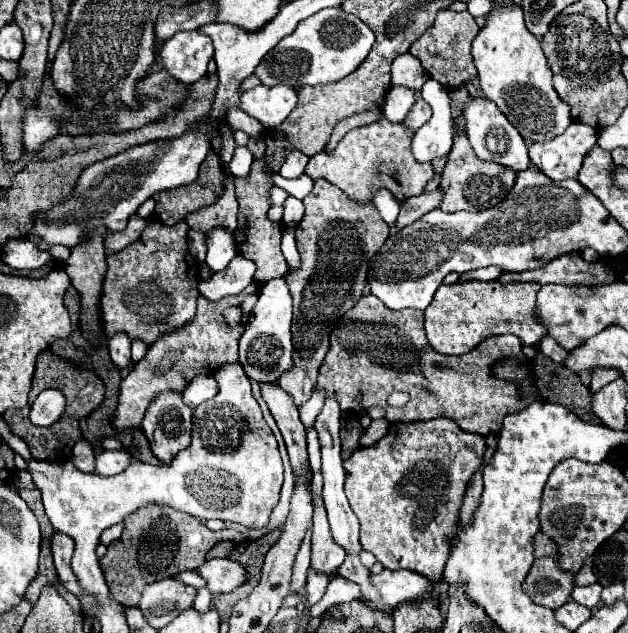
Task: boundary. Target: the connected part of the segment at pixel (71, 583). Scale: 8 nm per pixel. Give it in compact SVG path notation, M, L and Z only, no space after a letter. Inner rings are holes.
M56 532L52 536L52 556L58 570L58 576L62 576L62 584L66 584L66 590L72 590L76 596L82 598L82 590L78 588L78 580L70 568L70 558L74 554L74 540L62 532Z

